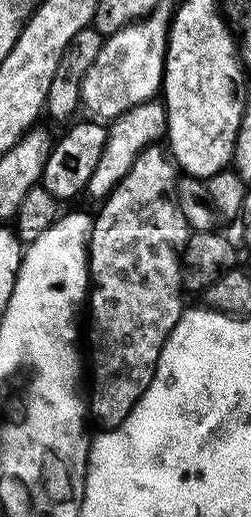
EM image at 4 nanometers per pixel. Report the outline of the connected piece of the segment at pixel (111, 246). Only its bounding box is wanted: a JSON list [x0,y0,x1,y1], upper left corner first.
[86,145,190,429]

